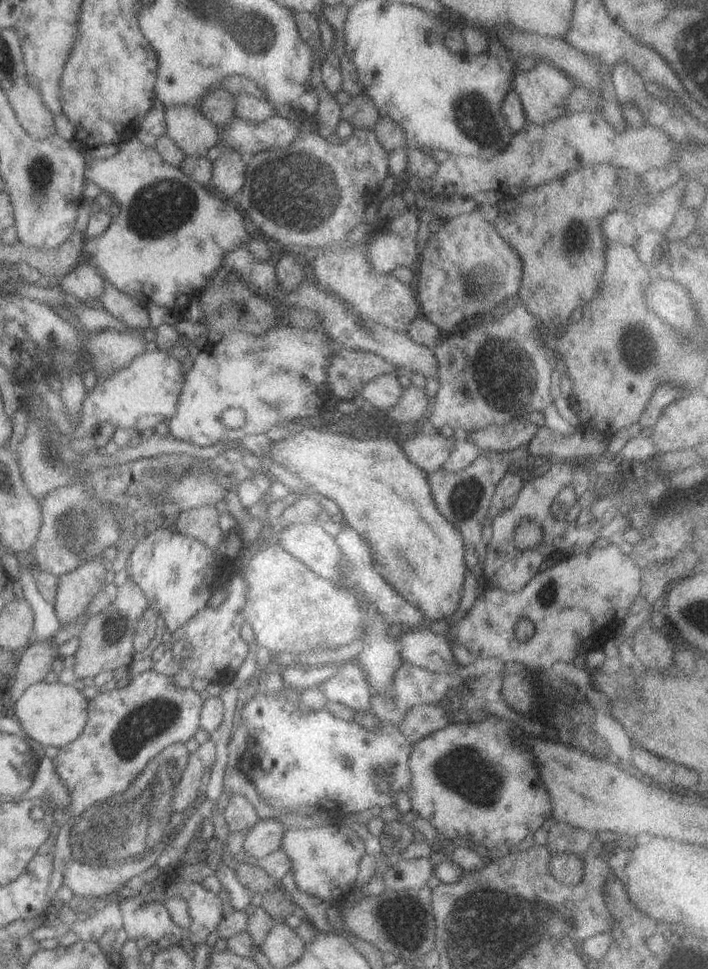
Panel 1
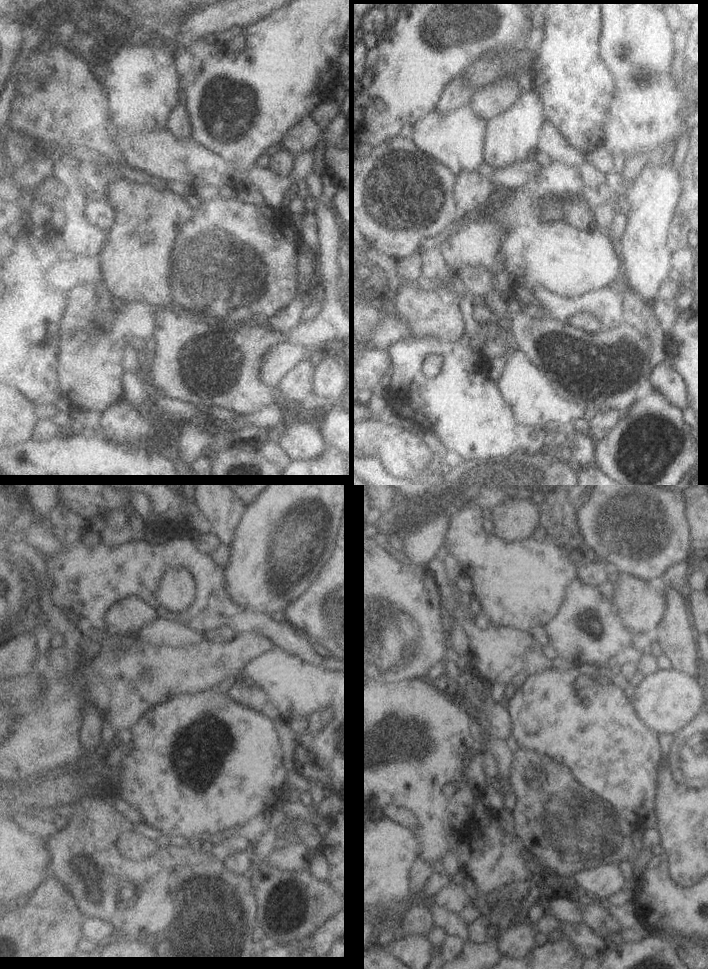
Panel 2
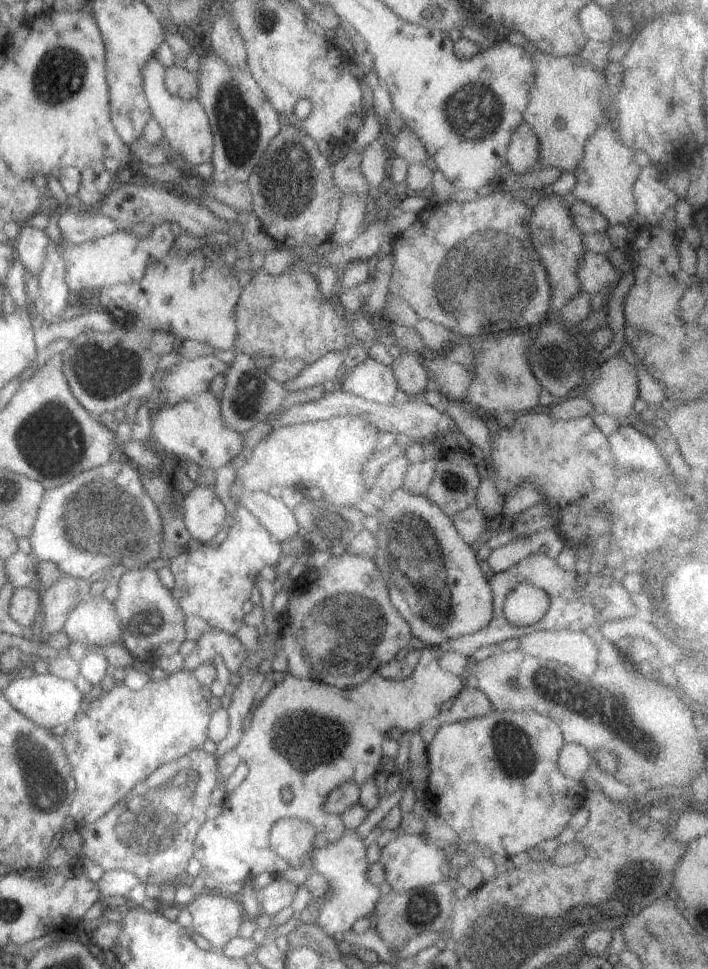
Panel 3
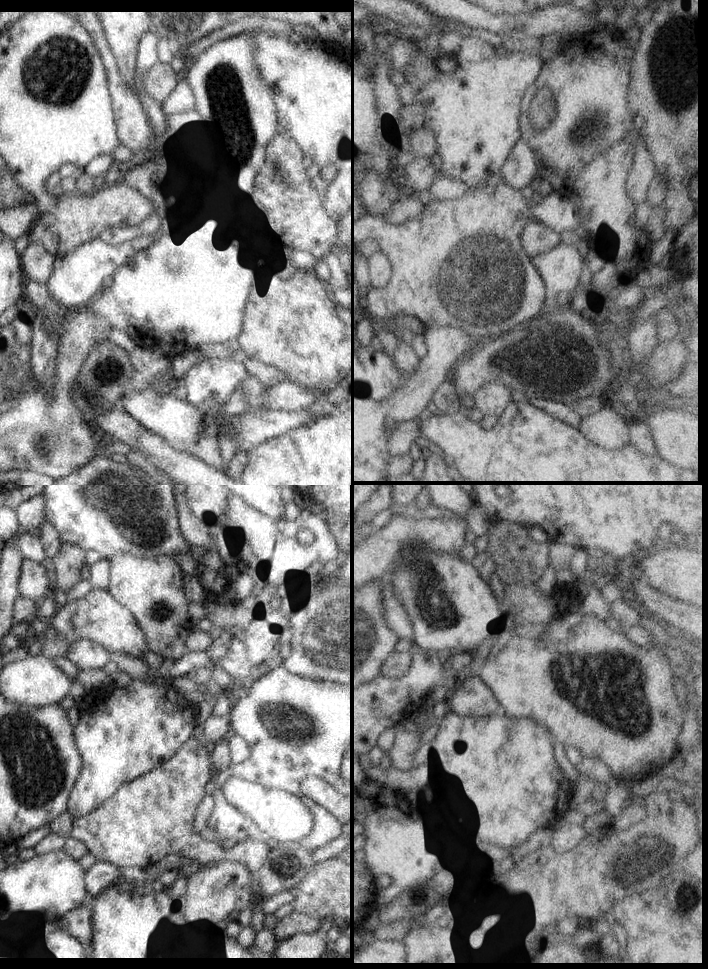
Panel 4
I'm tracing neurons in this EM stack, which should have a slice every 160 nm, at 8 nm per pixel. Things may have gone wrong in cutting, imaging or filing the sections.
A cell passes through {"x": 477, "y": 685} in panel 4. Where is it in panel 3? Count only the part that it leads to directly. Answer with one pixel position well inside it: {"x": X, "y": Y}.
{"x": 470, "y": 703}

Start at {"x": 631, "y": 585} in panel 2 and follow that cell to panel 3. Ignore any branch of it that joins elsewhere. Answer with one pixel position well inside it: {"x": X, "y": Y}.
{"x": 93, "y": 623}

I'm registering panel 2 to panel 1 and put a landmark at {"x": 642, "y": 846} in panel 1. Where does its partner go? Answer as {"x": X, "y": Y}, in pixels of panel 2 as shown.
{"x": 47, "y": 831}

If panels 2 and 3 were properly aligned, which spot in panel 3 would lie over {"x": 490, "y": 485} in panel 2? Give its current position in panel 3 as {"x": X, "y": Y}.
{"x": 227, "y": 485}

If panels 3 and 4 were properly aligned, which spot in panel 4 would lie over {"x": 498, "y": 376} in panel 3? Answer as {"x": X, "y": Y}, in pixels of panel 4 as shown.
{"x": 481, "y": 381}

